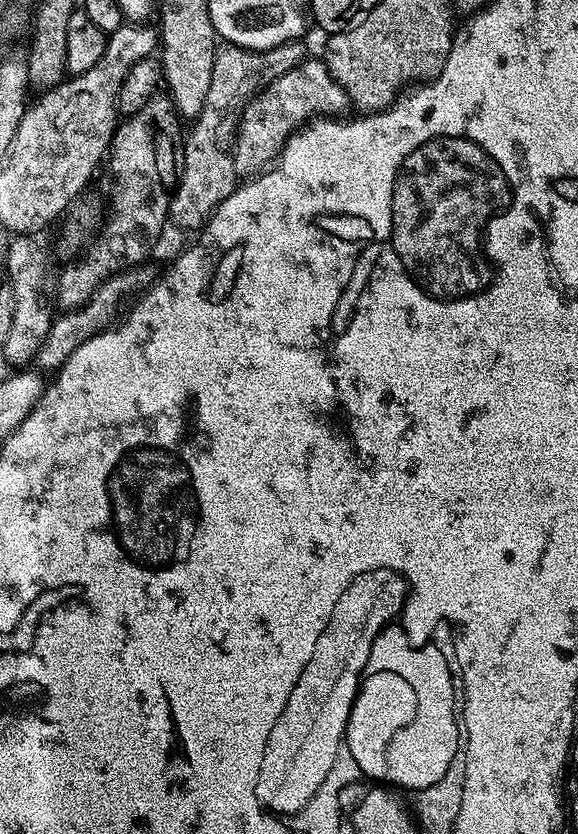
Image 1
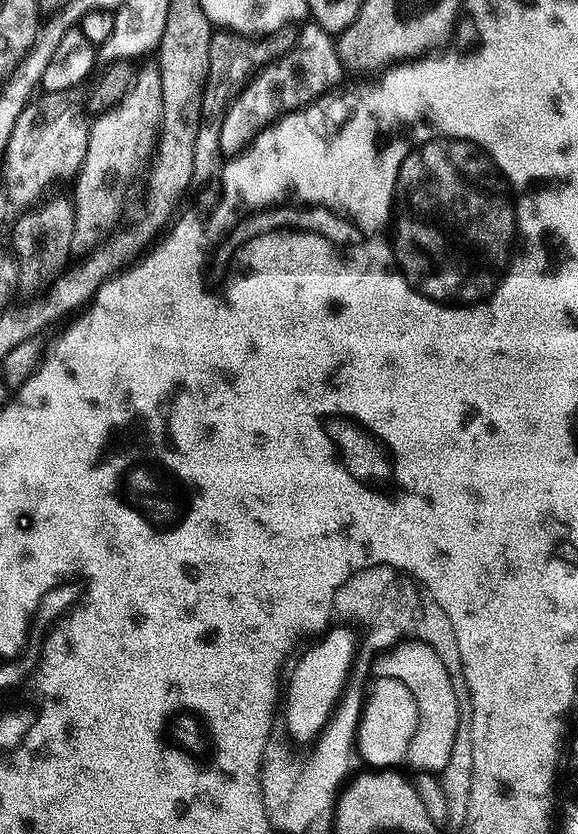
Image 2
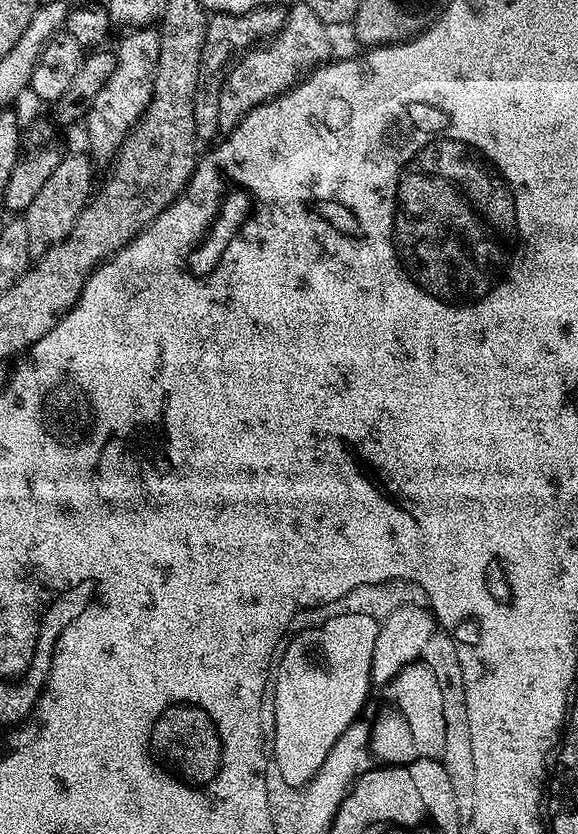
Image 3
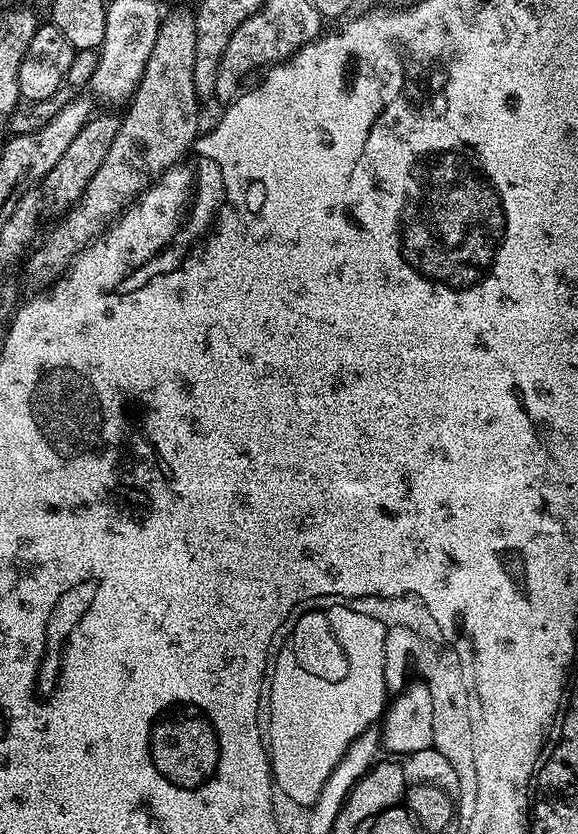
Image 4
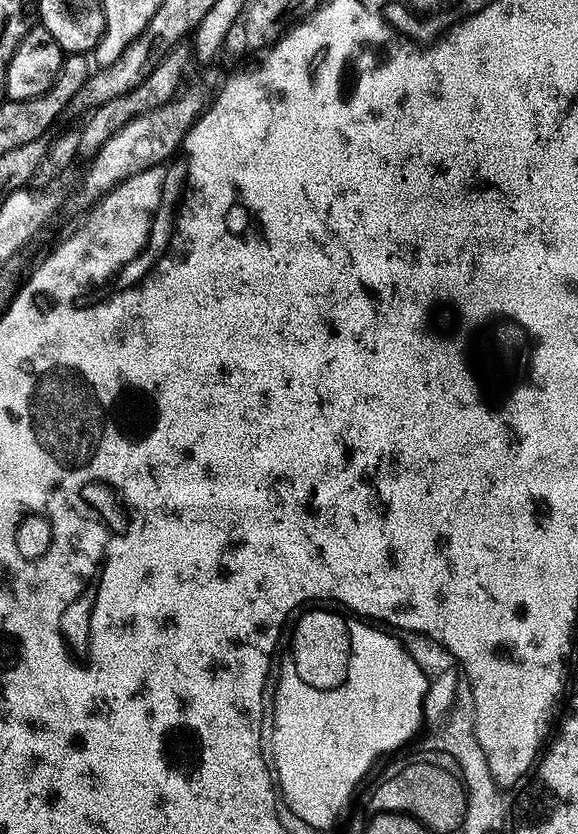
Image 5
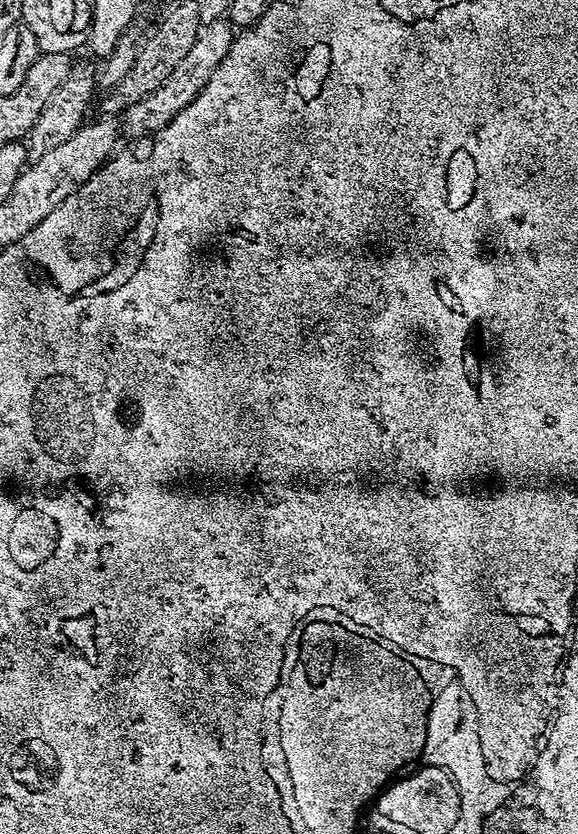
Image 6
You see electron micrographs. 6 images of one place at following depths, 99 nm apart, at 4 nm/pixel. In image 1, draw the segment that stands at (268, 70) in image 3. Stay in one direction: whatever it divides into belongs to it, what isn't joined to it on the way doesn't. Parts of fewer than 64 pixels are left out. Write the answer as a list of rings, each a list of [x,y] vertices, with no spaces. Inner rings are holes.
[[[305,58],[294,70],[286,70],[282,78],[264,85],[244,107],[236,138],[232,142],[232,161],[237,177],[248,178],[269,165],[279,156],[288,137],[301,126],[317,118],[332,118],[349,107],[346,90],[338,84],[323,59]]]

